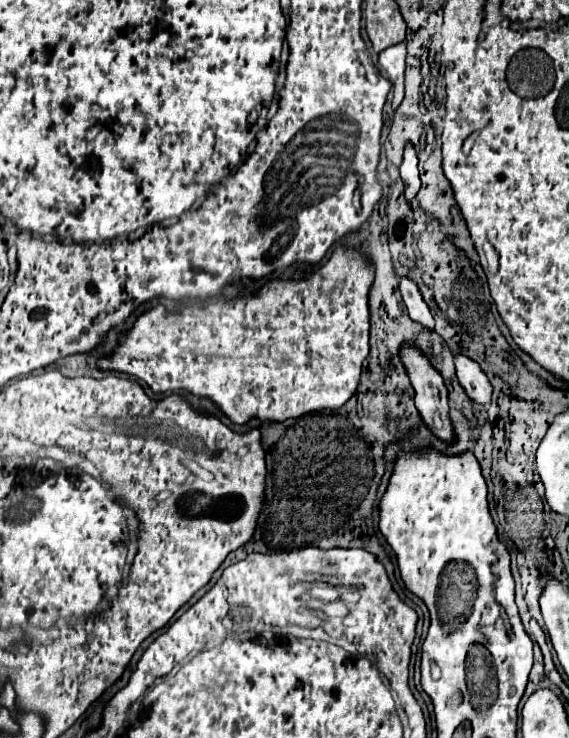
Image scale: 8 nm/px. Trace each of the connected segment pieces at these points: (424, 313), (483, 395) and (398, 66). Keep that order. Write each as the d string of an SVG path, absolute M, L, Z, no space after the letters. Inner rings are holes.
M403 277L403 279L401 279L401 283L399 283L399 289L401 289L403 303L405 303L405 307L407 307L409 317L411 317L415 323L423 325L425 329L433 331L433 329L435 329L433 315L431 315L431 311L429 311L427 303L423 301L423 297L421 297L421 293L419 293L417 285L415 285L411 279Z
M455 355L455 365L457 365L457 379L465 389L467 397L477 405L487 407L491 403L491 383L487 381L481 367L463 355Z
M405 43L387 47L379 53L379 65L387 71L387 79L393 85L393 111L403 101L403 73L405 73Z

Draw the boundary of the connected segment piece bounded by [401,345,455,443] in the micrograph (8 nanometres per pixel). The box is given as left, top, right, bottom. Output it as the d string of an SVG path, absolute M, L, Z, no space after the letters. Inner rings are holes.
M403 345L401 359L407 367L411 385L415 389L415 407L427 429L441 441L453 443L453 425L449 419L447 389L441 375L431 367L427 357L415 347Z

